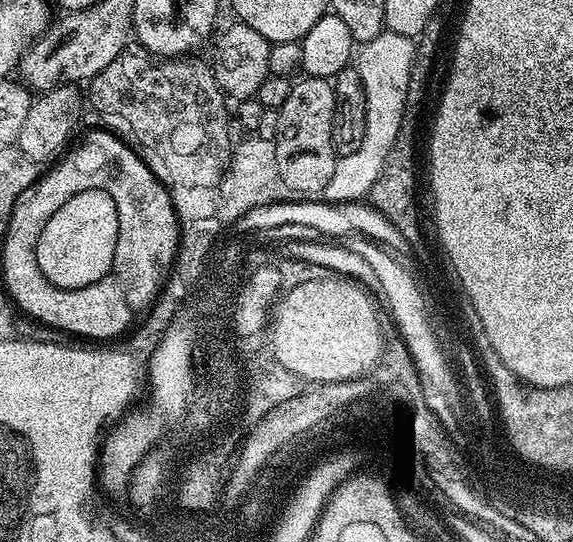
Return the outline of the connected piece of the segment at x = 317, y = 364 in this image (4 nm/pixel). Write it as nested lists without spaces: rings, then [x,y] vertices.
[[[328,279],[332,280],[304,280],[294,285],[288,293],[285,291],[279,297],[274,308],[278,314],[276,350],[282,354],[284,367],[298,369],[298,375],[305,382],[321,380],[324,383],[338,383],[339,380],[358,379],[376,367],[386,348],[386,341],[380,333],[380,320],[376,317],[376,304],[372,300],[364,301],[364,296],[358,294],[360,284],[354,279]]]

